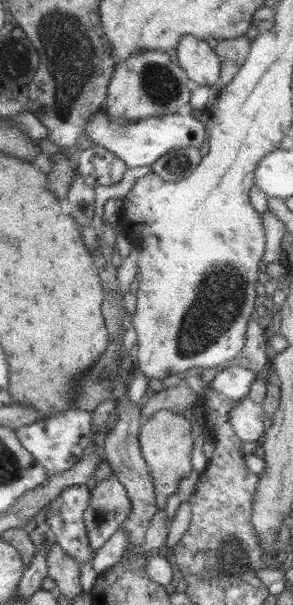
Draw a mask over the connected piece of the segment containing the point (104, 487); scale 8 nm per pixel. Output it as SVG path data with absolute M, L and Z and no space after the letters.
M112 476L97 482L83 520L88 530L88 541L93 550L99 550L109 537L120 528L120 524L131 514L131 501L119 479Z

